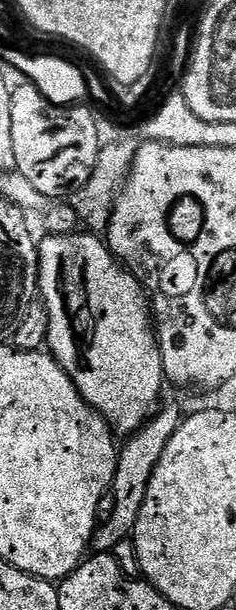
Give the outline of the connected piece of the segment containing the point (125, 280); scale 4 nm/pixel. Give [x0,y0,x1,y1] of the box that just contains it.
[37,232,167,436]

